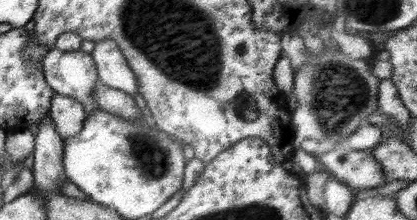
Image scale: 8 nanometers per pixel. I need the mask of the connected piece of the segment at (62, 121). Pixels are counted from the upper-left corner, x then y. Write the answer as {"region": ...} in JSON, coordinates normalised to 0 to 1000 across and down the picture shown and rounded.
{"region":[[[134,418],[122,450],[118,495],[118,532],[127,541],[132,586],[153,645],[156,632],[170,632],[194,595],[204,536],[211,527],[189,459]]]}

